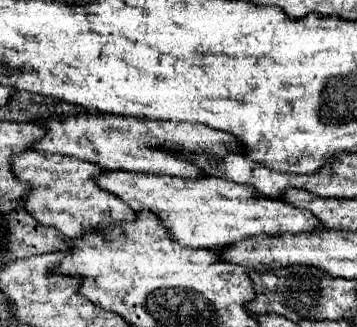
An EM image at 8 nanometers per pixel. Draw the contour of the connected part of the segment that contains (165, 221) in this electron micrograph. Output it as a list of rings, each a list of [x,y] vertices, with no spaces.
[[[100,172],[94,180],[102,190],[124,200],[132,210],[136,210],[136,204],[146,206],[152,214],[156,214],[174,242],[190,248],[220,250],[250,236],[276,236],[284,232],[300,234],[320,228],[308,210],[294,208],[278,198],[262,198],[252,190],[250,184],[236,184],[232,180],[208,174],[198,178],[182,178],[144,172]]]

